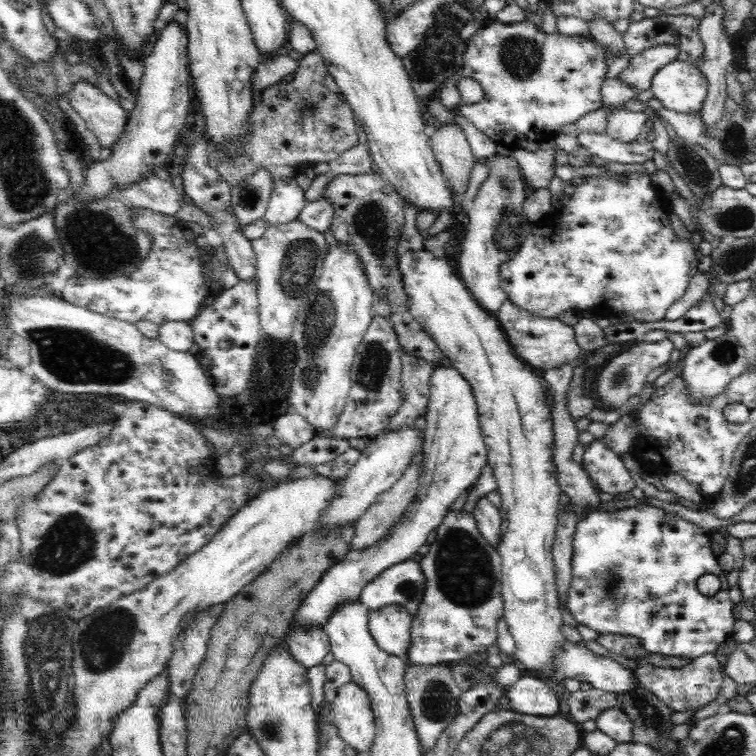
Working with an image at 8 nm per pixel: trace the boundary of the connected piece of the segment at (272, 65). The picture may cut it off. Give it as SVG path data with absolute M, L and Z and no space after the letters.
M278 55L272 60L263 61L253 75L253 94L260 94L267 87L294 73L296 69L298 64L289 55Z

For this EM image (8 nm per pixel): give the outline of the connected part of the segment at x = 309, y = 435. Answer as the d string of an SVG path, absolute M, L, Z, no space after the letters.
M291 409L282 413L272 425L274 436L294 447L294 450L314 437L314 429L310 429L312 425L306 421L306 417Z

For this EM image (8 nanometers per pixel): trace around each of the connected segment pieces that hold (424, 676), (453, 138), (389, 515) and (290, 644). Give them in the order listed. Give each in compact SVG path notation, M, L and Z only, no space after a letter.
M407 663L405 666L405 692L409 703L410 714L414 721L418 741L426 751L434 748L442 731L458 716L458 698L463 692L452 677L450 667L446 664L420 666Z
M440 124L430 136L431 148L453 198L464 194L476 161L463 130L458 124Z
M409 465L390 490L382 492L363 512L354 528L350 552L360 552L376 544L386 533L398 524L410 502L418 492L418 478L422 465Z
M289 628L283 638L294 660L304 665L306 670L320 664L331 651L329 636L323 628Z

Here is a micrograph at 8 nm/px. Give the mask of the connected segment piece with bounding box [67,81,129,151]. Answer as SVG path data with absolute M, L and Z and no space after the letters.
M86 81L75 83L67 98L72 108L85 120L88 130L98 137L102 149L110 151L123 136L129 119L124 108Z

